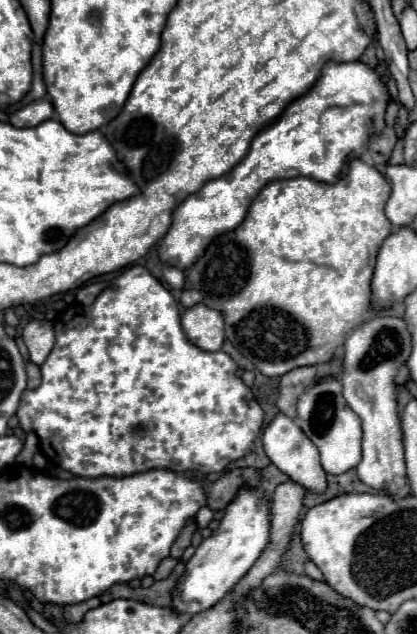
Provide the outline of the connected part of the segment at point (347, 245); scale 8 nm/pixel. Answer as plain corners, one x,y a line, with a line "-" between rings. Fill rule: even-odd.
360,158
350,162
348,174
334,184
306,176
274,180
254,198
244,222
222,236
186,270
192,288
204,292
204,304
216,308
226,322
226,338
254,362
264,376
282,376
294,368
330,362
346,336
372,316
370,282
376,254
392,224
384,214
390,182

